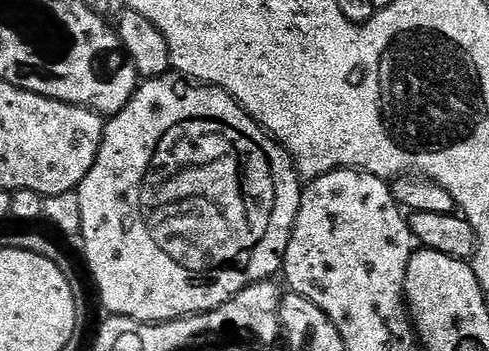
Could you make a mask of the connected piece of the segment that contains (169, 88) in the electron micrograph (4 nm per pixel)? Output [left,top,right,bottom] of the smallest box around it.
[76,74,303,324]

